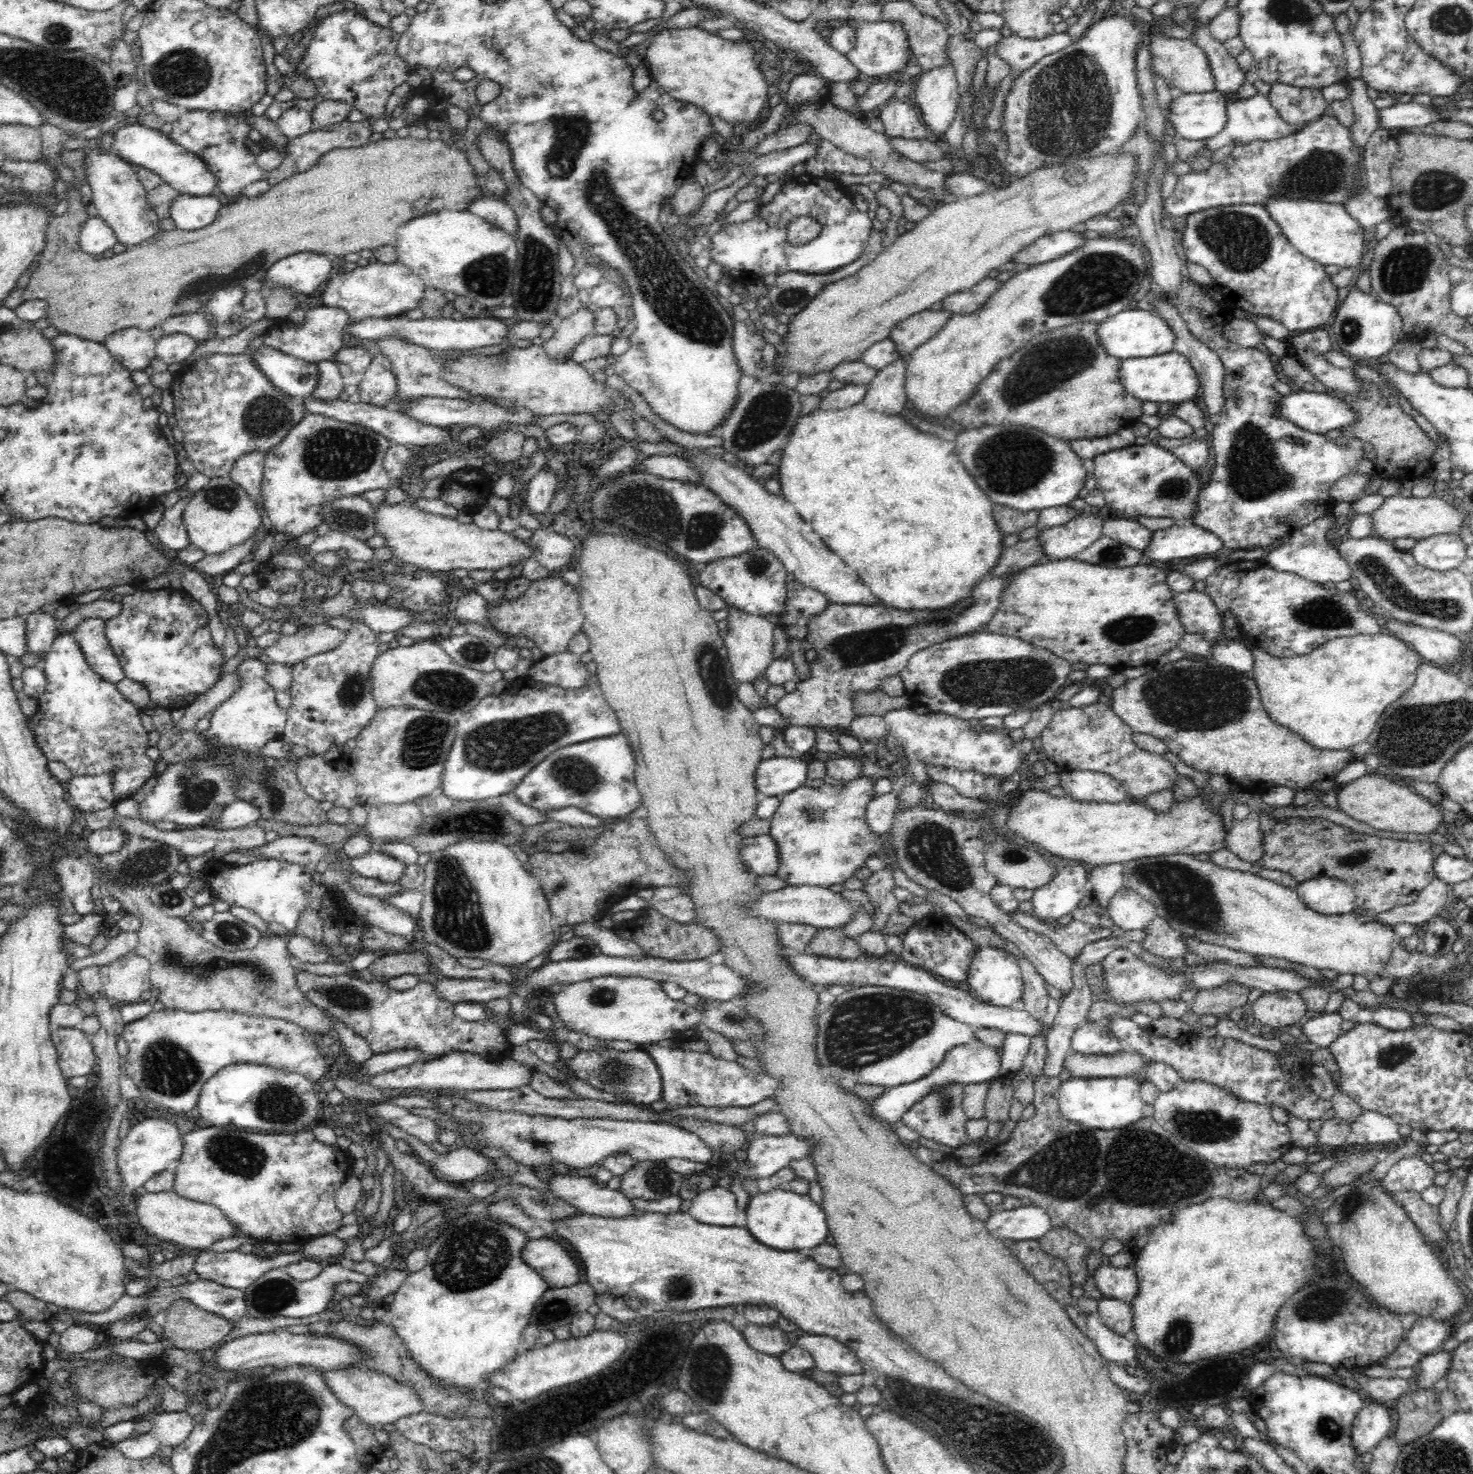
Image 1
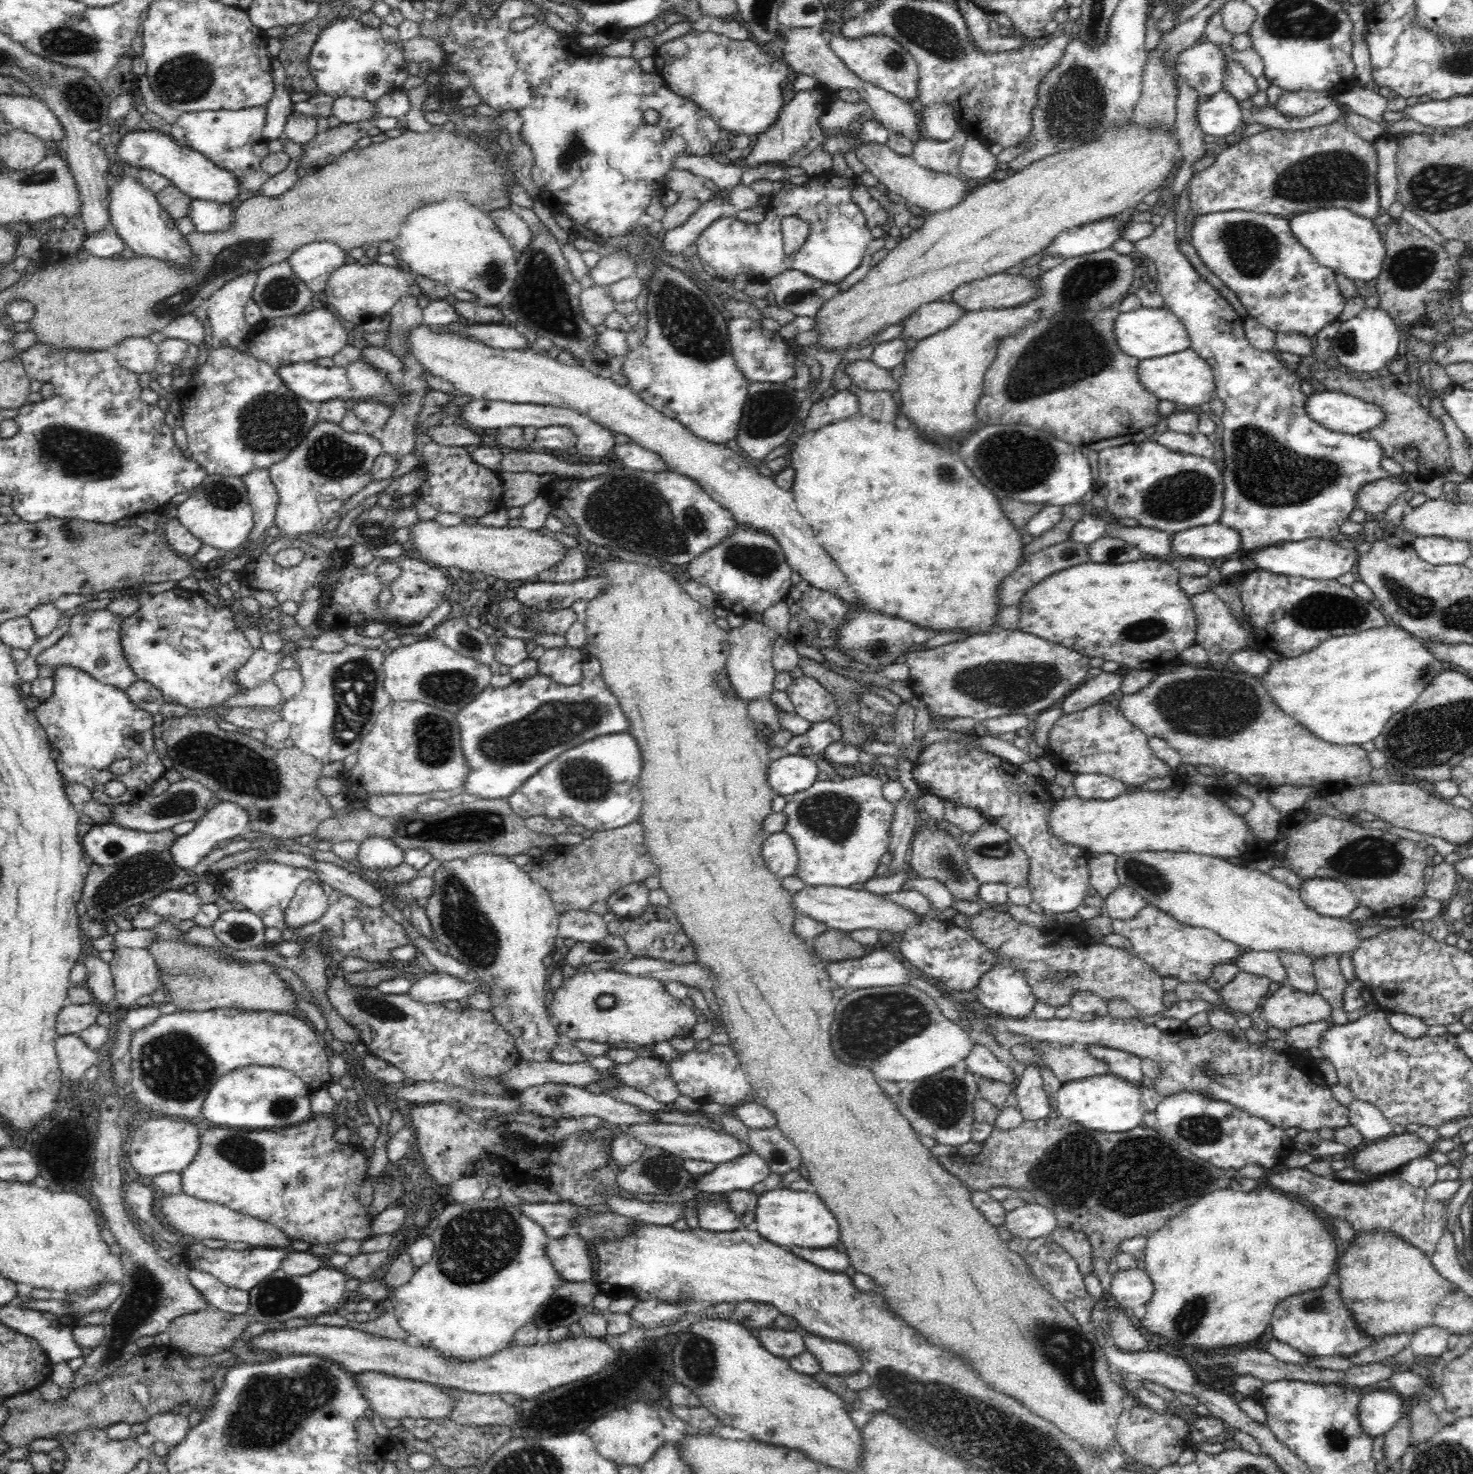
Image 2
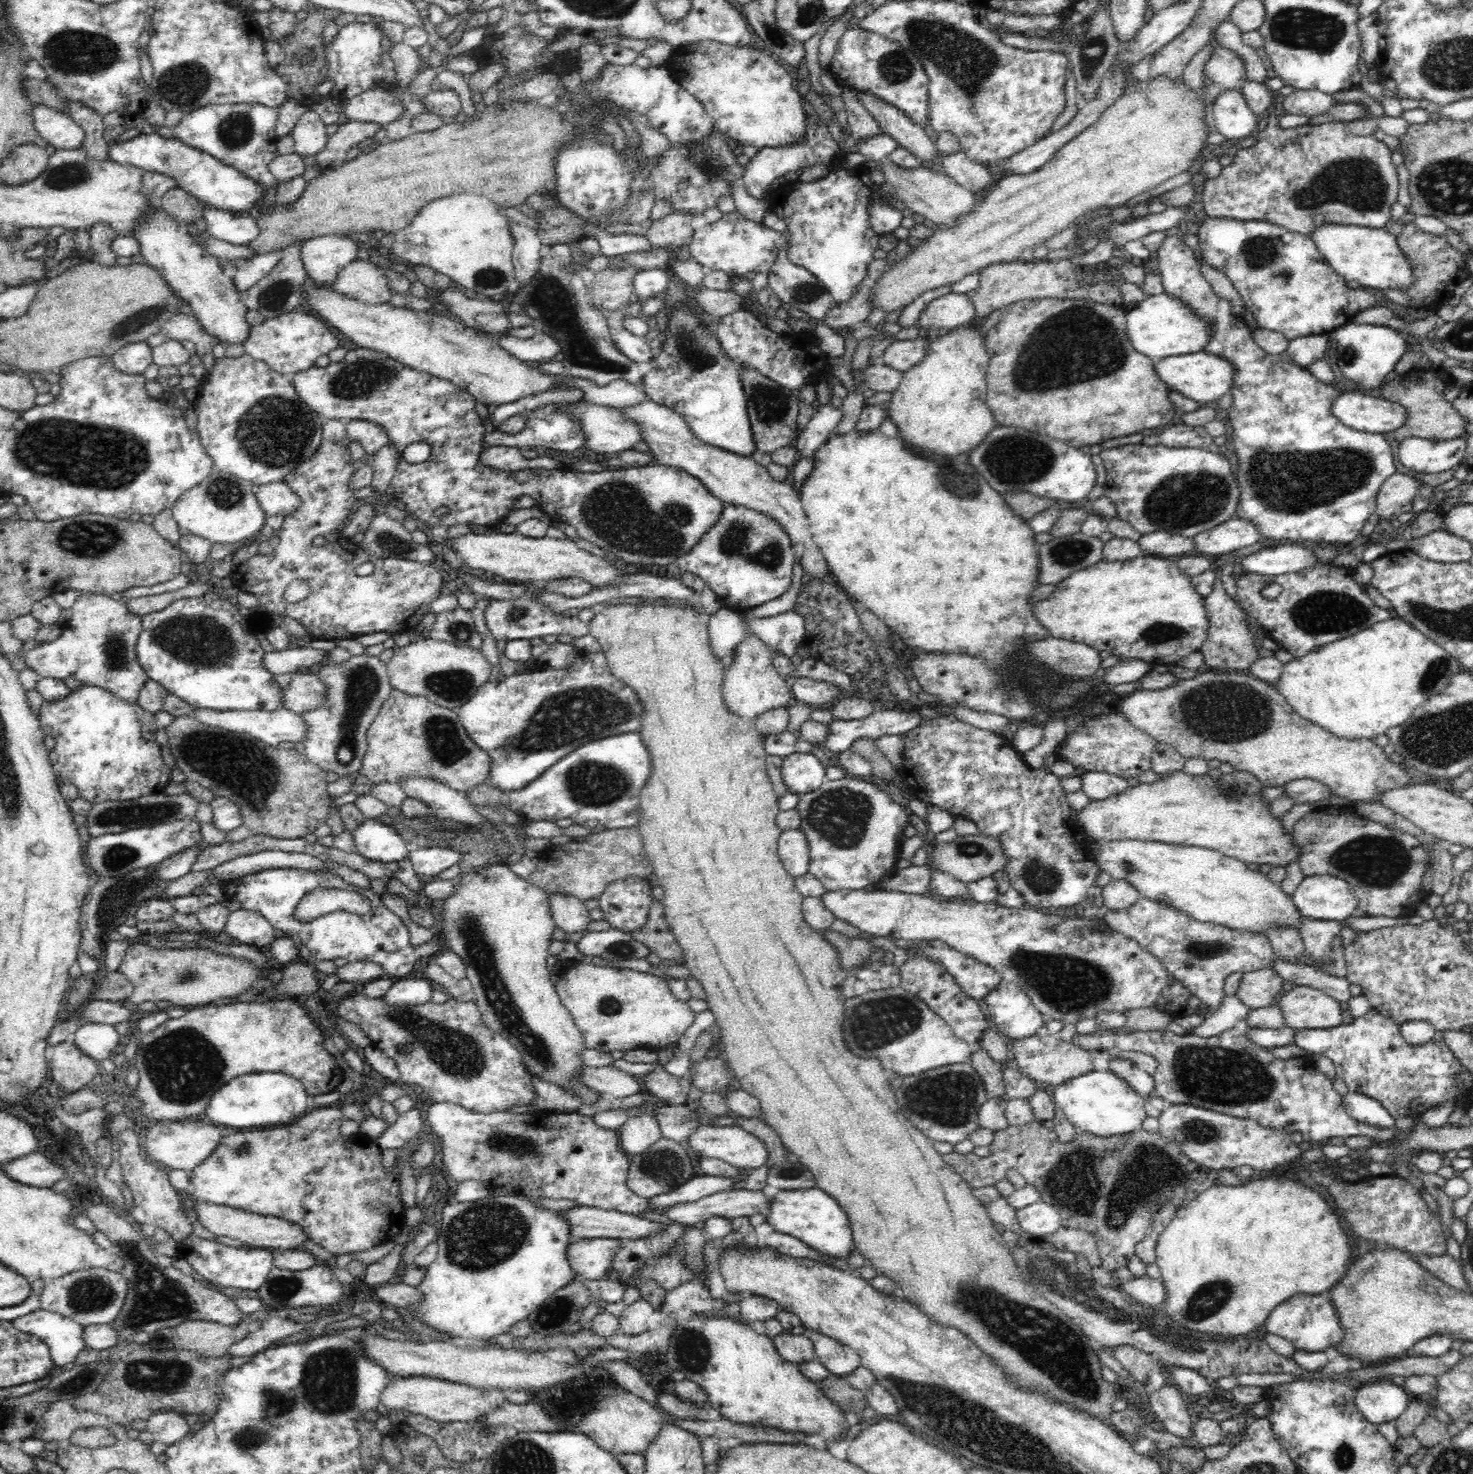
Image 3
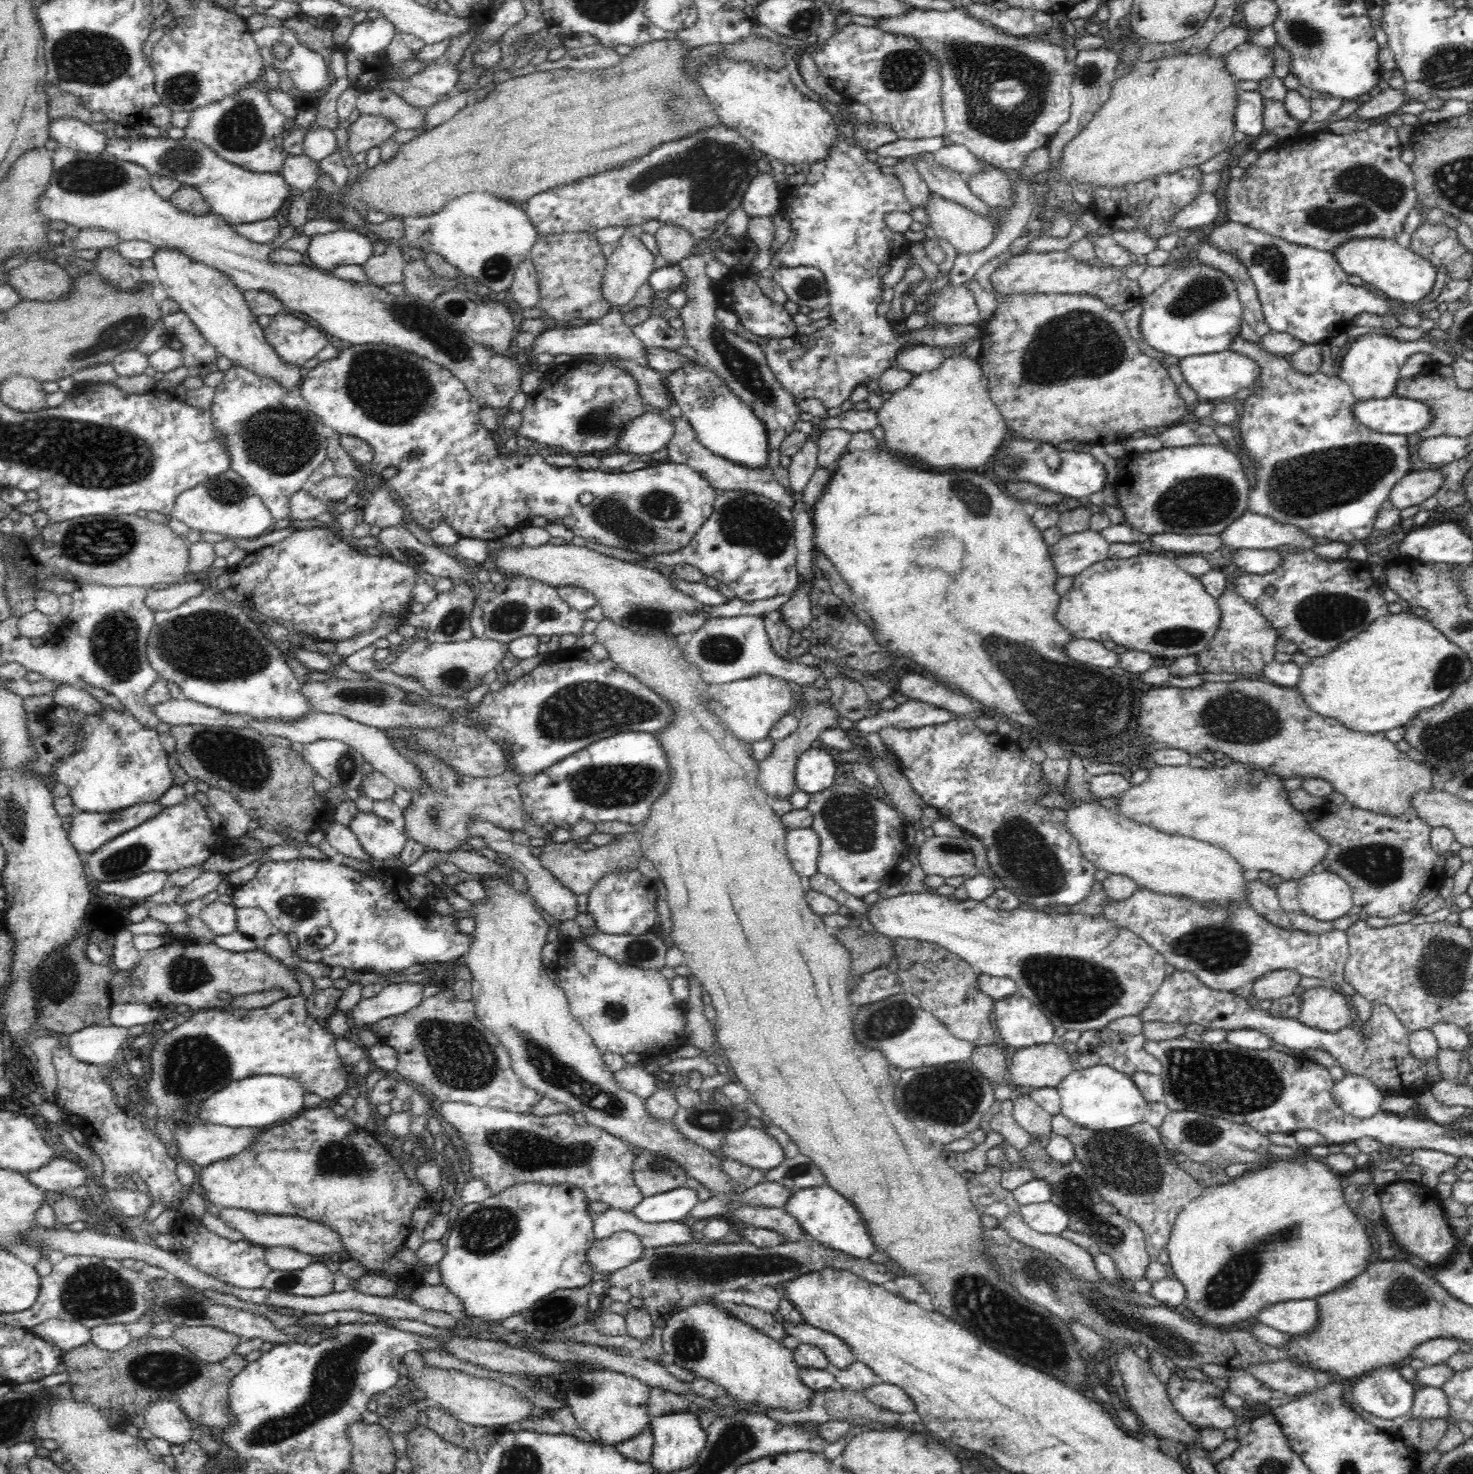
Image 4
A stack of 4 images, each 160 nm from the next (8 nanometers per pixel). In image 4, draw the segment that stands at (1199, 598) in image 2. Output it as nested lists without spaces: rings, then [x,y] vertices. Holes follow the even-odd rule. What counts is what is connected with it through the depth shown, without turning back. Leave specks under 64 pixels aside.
[[[1226,589],[1217,602],[1222,610],[1221,626],[1209,646],[1197,655],[1198,666],[1202,666],[1204,672],[1228,672],[1241,674],[1242,677],[1262,674],[1264,666],[1275,660],[1276,641],[1281,636],[1277,635],[1273,624],[1262,616],[1258,608],[1246,602],[1242,595]]]

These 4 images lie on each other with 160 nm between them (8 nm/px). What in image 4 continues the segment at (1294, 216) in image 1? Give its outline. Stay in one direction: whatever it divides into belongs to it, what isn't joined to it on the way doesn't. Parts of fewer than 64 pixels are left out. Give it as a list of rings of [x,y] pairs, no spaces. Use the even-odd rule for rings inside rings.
[[[1352,241],[1348,245],[1334,250],[1334,258],[1341,263],[1346,274],[1357,274],[1363,282],[1368,282],[1382,290],[1388,298],[1401,302],[1418,302],[1422,300],[1434,286],[1436,266],[1422,258],[1409,248],[1404,248],[1396,241]]]

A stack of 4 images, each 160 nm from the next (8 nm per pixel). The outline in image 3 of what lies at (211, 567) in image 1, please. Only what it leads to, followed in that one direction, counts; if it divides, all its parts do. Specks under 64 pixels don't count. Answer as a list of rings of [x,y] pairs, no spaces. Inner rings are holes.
[[[285,481],[258,485],[255,493],[267,517],[274,514],[289,515],[301,507],[302,500]]]

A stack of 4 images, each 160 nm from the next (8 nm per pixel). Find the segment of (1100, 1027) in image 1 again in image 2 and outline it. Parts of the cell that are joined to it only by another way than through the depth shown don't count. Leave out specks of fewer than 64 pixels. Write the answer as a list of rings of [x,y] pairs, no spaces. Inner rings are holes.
[[[1098,1045],[1087,1046],[1086,1050],[1101,1062],[1108,1064],[1108,1074],[1124,1078],[1139,1087],[1142,1086],[1144,1074],[1139,1056],[1120,1050],[1104,1049],[1103,1046]]]

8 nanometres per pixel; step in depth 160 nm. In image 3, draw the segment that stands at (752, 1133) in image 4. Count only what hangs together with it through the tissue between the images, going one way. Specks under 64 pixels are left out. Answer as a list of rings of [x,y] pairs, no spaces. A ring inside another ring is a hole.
[[[737,1125],[700,1126],[686,1142],[699,1156],[718,1158],[740,1169],[760,1168],[768,1160],[764,1143]]]

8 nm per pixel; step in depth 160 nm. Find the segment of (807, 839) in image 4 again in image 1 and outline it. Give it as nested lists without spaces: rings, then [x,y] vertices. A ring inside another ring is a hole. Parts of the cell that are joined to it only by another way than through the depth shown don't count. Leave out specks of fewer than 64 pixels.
[[[772,835],[745,837],[740,848],[745,866],[748,866],[754,874],[774,875],[780,870],[781,848]]]

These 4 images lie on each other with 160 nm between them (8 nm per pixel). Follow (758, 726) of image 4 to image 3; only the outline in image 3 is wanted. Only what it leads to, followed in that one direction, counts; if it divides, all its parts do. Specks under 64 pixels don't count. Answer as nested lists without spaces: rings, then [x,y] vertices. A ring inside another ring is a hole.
[[[752,634],[736,648],[733,661],[725,668],[722,694],[726,707],[742,721],[755,722],[762,714],[793,703],[790,682],[778,674],[773,665],[774,653],[758,636]]]

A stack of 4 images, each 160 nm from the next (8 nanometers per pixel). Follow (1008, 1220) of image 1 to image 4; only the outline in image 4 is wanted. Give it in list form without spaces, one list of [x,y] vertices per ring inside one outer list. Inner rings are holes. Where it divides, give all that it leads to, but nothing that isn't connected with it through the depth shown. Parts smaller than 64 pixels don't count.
[[[1052,1202],[1019,1206],[1023,1221],[1037,1233],[1060,1235],[1069,1227],[1069,1214]]]

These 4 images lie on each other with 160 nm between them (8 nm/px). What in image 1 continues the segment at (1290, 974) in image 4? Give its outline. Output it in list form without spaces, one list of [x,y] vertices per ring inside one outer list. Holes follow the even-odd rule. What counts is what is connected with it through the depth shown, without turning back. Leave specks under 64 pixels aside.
[[[1237,981],[1220,983],[1218,986],[1198,991],[1189,1009],[1196,1016],[1216,1016],[1225,1018],[1234,1008],[1242,1007],[1248,1002],[1252,987]]]

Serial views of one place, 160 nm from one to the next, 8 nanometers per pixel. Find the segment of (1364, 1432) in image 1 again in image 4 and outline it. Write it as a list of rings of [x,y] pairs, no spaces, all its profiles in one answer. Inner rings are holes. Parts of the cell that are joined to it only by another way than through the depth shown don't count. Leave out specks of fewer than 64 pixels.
[[[1376,1368],[1356,1379],[1352,1400],[1366,1412],[1392,1420],[1413,1408],[1414,1382],[1406,1382],[1394,1368]]]

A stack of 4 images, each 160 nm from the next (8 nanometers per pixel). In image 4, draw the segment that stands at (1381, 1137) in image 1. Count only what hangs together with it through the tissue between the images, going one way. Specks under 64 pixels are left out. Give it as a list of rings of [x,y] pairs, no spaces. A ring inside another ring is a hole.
[[[1345,1074],[1332,1086],[1331,1094],[1345,1114],[1367,1120],[1383,1113],[1380,1109],[1380,1102],[1384,1101],[1382,1092],[1364,1075]]]

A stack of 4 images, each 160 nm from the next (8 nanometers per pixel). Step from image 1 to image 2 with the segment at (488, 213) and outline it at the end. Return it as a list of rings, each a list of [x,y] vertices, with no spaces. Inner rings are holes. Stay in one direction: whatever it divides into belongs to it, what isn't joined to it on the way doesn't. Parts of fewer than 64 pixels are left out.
[[[509,208],[496,209],[488,213],[513,247],[516,256],[520,256],[534,238],[528,224]]]

